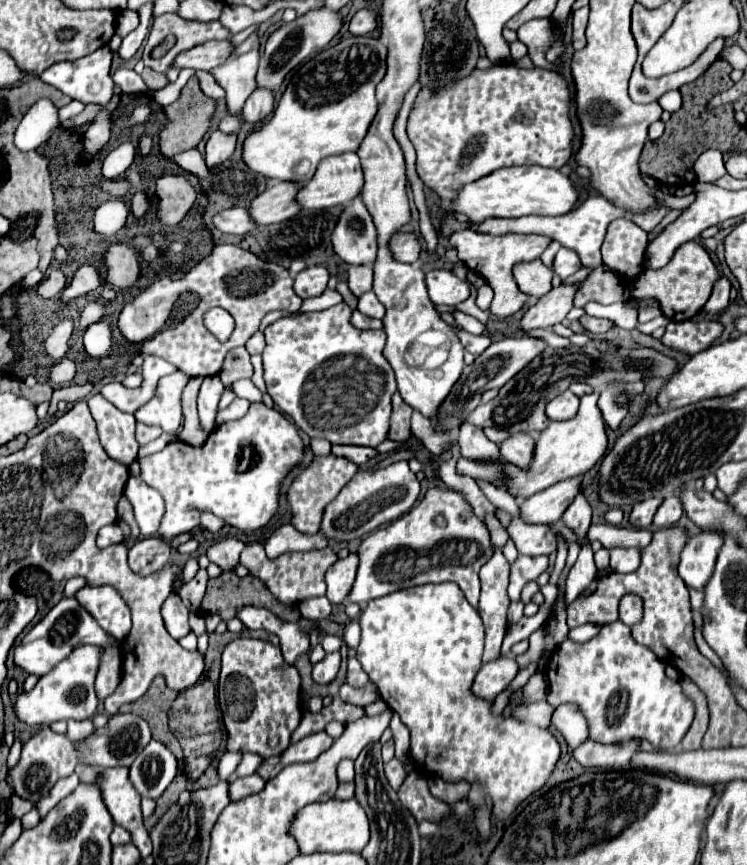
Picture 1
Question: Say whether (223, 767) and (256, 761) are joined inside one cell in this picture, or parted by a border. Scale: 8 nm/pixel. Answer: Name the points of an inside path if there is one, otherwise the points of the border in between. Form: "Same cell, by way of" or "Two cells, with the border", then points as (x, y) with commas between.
Two cells, with the border (227, 780), (228, 778), (230, 778), (232, 774), (234, 774), (236, 768), (238, 768), (238, 766), (240, 765), (243, 753)

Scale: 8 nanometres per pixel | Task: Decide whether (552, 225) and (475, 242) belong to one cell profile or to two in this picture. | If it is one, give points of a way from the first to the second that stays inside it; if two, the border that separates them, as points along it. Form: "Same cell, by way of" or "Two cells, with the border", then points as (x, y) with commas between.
Two cells, with the border (469, 227), (472, 230), (478, 232), (493, 235), (502, 235), (507, 233), (541, 234), (542, 236), (547, 236), (548, 238), (551, 238), (551, 241)

